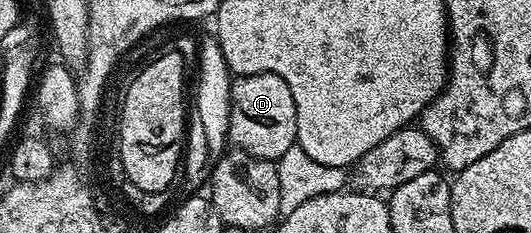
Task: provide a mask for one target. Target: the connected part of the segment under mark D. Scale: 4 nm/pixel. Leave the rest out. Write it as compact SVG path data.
M276 73L239 75L230 85L230 125L228 142L238 151L245 151L257 159L283 157L283 153L297 142L297 114L295 97L287 89L287 81Z

